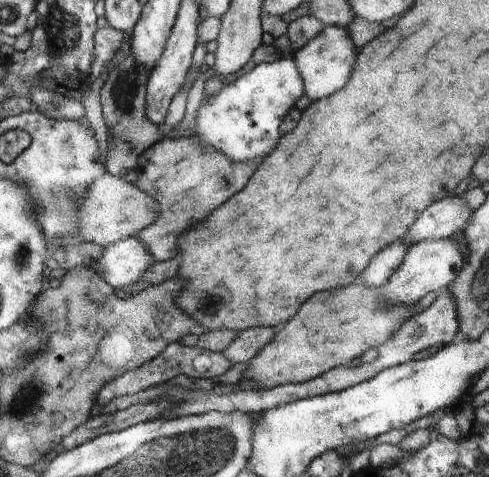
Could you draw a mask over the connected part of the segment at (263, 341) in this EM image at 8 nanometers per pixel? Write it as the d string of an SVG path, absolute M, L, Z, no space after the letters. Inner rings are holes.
M258 326L238 331L238 338L224 350L224 356L234 363L252 360L276 336L280 327Z

